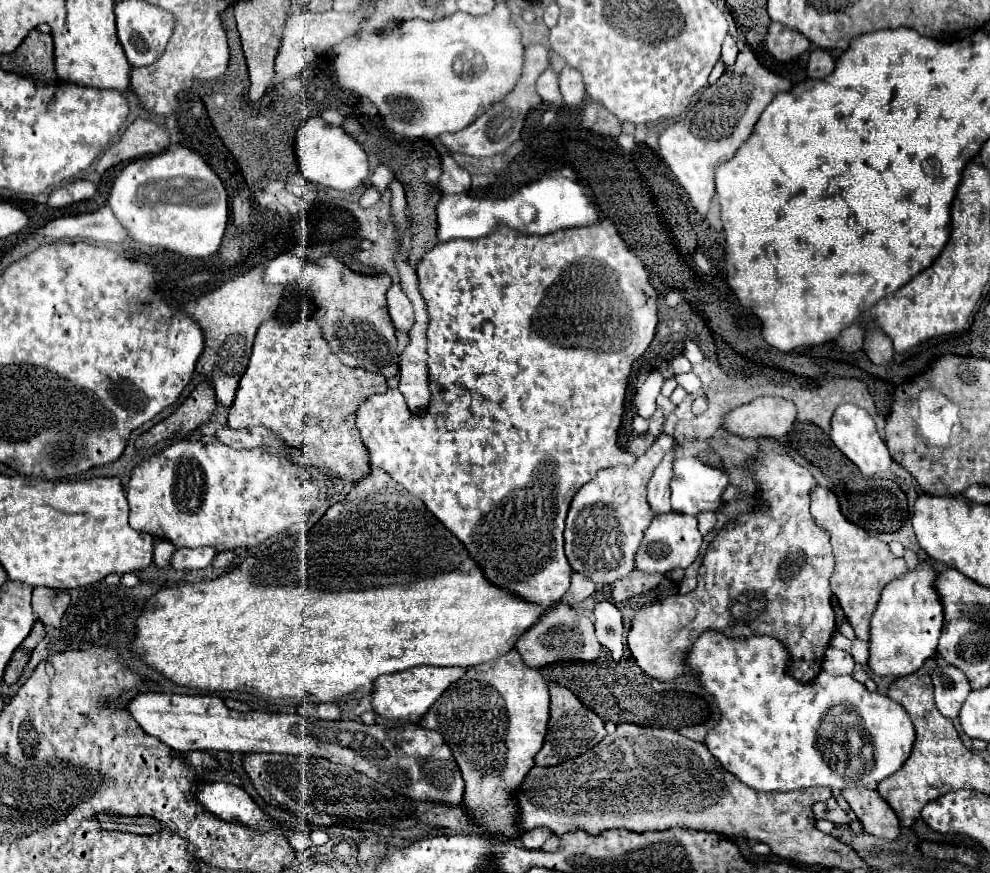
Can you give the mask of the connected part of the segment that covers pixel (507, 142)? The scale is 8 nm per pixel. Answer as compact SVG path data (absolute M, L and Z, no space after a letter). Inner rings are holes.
M529 44L529 46L525 46L525 64L527 64L527 68L523 70L525 74L519 80L519 84L513 88L513 92L509 92L499 104L493 104L483 116L479 116L479 120L471 122L467 128L459 130L455 134L437 136L435 142L439 146L447 148L447 152L459 152L459 154L475 156L475 158L493 156L493 154L499 154L499 152L507 150L519 138L527 112L541 102L539 94L535 92L535 80L547 68L547 64L551 64L549 50L545 46L541 46L541 44Z

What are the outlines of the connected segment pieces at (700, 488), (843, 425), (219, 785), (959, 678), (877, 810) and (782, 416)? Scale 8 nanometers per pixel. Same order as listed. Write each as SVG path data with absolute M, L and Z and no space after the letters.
M675 458L673 480L671 480L671 506L675 512L691 514L691 516L695 516L703 510L717 512L723 506L721 492L725 490L727 484L729 484L729 478L723 470L703 464L697 458Z
M841 404L835 410L835 414L831 418L831 440L861 470L863 476L869 476L869 478L877 476L877 474L889 470L889 466L893 462L891 456L889 456L889 450L887 450L885 442L877 434L873 418L863 408L859 408L859 406Z
M199 782L193 794L207 812L227 822L241 822L259 830L267 830L267 814L251 800L251 796L239 786L227 782Z
M951 664L937 666L931 674L933 688L935 688L935 706L945 716L955 720L959 716L963 700L969 696L971 686L967 676L959 672L959 668Z
M849 788L841 792L849 802L851 810L857 814L865 832L895 840L899 836L899 818L893 808L875 792L867 788Z
M761 396L727 414L723 428L743 438L785 438L797 420L797 408L791 400Z

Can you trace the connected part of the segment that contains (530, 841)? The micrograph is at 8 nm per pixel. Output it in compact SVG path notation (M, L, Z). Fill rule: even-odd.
M535 828L535 830L529 830L529 832L521 834L521 844L529 850L539 850L549 836L551 836L549 828Z

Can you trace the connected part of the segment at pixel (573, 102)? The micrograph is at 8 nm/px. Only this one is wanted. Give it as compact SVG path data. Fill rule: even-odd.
M563 66L561 74L559 74L559 88L561 88L563 102L567 106L579 106L583 102L583 98L585 98L583 76L579 76L577 68Z

